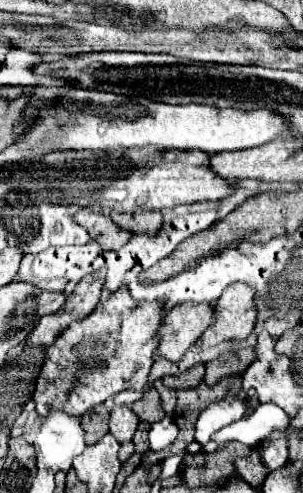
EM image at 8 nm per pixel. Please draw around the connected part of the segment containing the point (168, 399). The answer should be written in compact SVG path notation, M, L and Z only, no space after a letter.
M156 380L156 382L154 382L154 388L156 388L158 394L160 394L160 400L162 400L162 408L164 408L164 412L170 416L170 414L174 412L174 406L176 406L176 390L166 388L166 386L162 384L162 380Z

